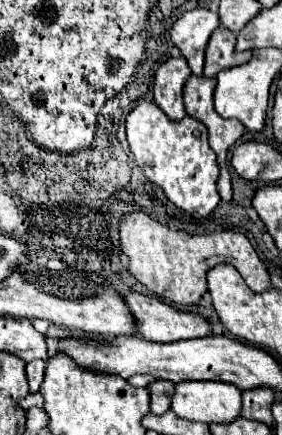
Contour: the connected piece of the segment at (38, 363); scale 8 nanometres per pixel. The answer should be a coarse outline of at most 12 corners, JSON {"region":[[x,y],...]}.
{"region":[[44,360],[26,364],[30,392],[40,390],[44,380]]}

